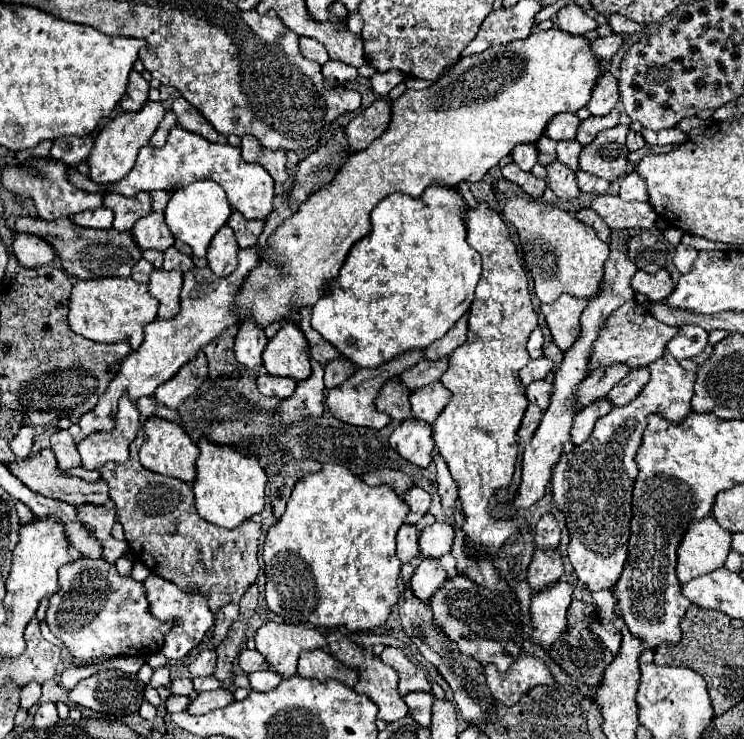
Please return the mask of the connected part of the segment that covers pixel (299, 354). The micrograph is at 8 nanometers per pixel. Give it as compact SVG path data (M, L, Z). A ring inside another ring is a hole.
M287 321L263 351L263 367L269 375L291 377L295 381L311 375L309 343L301 329Z

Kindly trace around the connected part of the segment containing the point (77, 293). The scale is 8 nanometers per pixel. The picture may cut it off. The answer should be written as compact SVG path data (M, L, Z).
M103 277L103 279L77 279L69 297L69 327L97 343L131 341L137 349L143 343L143 327L157 317L159 301L151 297L145 283L137 283L133 277Z

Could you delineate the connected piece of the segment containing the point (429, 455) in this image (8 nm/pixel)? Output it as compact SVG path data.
M419 419L403 421L389 437L389 445L409 463L427 467L433 461L433 425Z

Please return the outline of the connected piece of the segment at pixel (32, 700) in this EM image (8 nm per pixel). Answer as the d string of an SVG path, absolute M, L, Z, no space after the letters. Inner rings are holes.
M27 683L27 687L21 689L21 707L31 709L41 697L41 685L37 683Z

